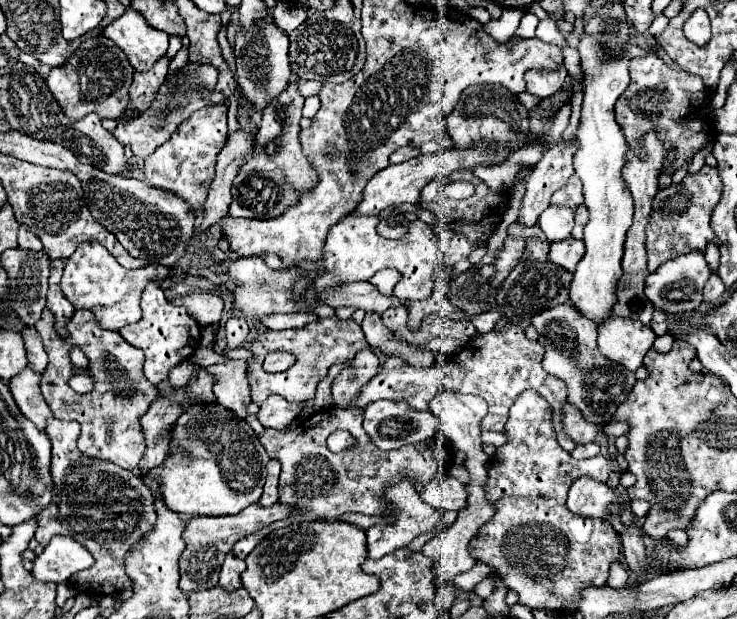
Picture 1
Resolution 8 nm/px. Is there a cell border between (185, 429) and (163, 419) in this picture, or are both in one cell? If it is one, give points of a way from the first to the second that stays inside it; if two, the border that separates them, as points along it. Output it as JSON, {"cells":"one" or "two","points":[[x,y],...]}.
{"cells":"two","points":[[148,479],[150,472],[154,468],[162,466],[164,460],[168,457],[171,433],[184,408]]}

